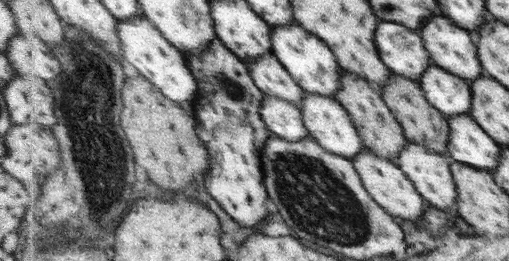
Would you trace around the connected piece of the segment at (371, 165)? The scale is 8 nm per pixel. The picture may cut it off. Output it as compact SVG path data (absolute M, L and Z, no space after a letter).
M362 151L361 154L354 157L354 165L356 166L359 175L362 177L362 182L367 188L367 191L372 195L379 205L382 205L387 213L395 215L395 217L403 217L409 221L415 221L419 215L423 215L425 209L426 198L419 193L415 187L414 181L407 177L407 174L395 161L389 158L383 159L379 154L374 154L372 151Z

